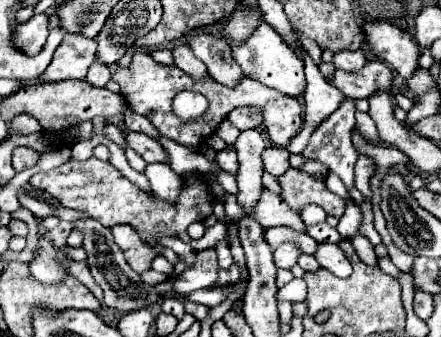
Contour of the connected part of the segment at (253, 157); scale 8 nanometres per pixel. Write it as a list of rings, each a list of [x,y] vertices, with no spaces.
[[[246,129],[238,135],[234,149],[238,153],[238,203],[242,207],[246,207],[248,211],[252,209],[252,205],[256,205],[256,201],[260,199],[260,191],[262,191],[262,159],[260,153],[264,151],[264,139],[262,139],[262,131],[256,129]]]

